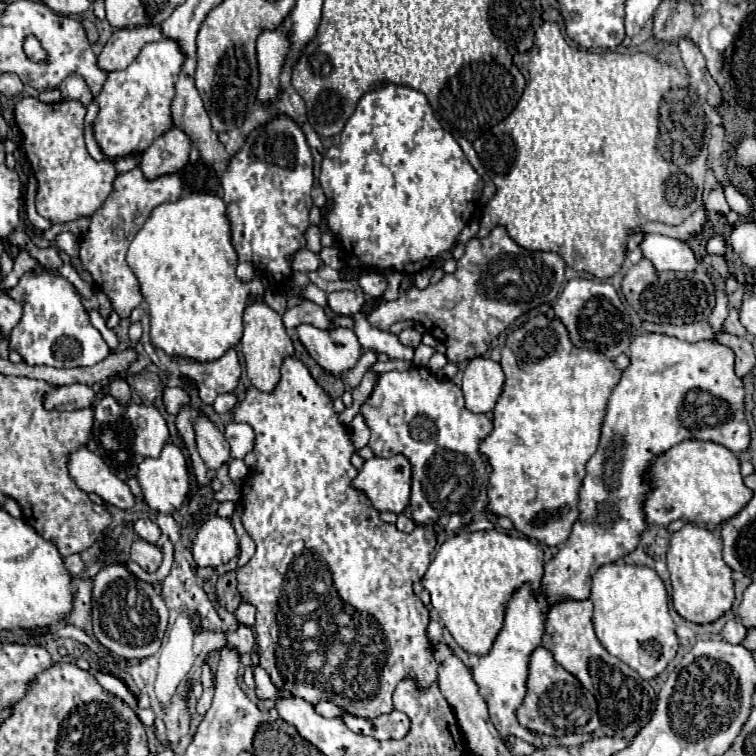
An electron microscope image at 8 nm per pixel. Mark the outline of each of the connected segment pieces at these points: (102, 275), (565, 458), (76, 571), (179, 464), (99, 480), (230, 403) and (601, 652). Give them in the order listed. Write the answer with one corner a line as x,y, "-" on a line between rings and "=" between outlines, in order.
136,165
132,171
118,175
118,179
114,181
112,195
106,199
104,207
90,217
88,233
80,241
80,261
82,267
92,275
96,287
110,299
114,311
122,319
126,319
130,311
144,301
138,279
134,277
132,269
126,265
128,245
134,239
134,235
140,231
152,209
158,207
160,203
178,199
180,193
182,193
182,181
178,173
146,179
140,167
=
536,315
534,319
528,319
522,327
514,329
506,337
500,365
502,365
502,369
506,373
506,383
504,383
504,391
502,391
502,395
500,395
496,407
494,407
494,431
480,445
480,451
488,457
488,461
492,465
492,475
490,475
490,485
488,485
488,511
492,511
494,515
508,517
514,523
514,529
524,533
528,539
536,539
538,543
544,543
544,545
562,545
568,539
568,535
572,531
572,525
578,519
578,491
580,491
582,479
586,477
586,461
594,455
594,451
598,447
600,427
602,427
604,415
606,415
608,395
612,393
612,389
620,381
622,371
604,353
594,353
594,351
588,351
588,349
578,349
570,341
570,335
568,335
566,327
562,325
562,321
548,319
546,315
=
78,553
68,555
68,557
64,559
64,563
66,563
66,569
70,571
70,575
80,575
82,569
84,569
84,563
82,563
82,559
80,559
=
166,443
160,457
146,457
138,465
138,483
144,501
150,509
160,513
174,513
186,499
188,473
182,451
=
80,447
70,455
68,469
80,489
86,493
98,493
104,503
116,505
120,509
132,509
136,505
136,497
128,483
118,479
108,461
92,453
88,447
=
226,393
226,395
218,395
216,401
214,401
214,411
216,413
228,413
236,407
236,397
232,393
=
564,601
556,603
548,611
544,643
552,651
554,659
570,671
594,697
598,703
598,717
602,731
612,737
634,739
636,733
650,721
656,711
656,693
648,681
644,681
636,671
624,665
620,659
612,657
596,639
592,627
592,601

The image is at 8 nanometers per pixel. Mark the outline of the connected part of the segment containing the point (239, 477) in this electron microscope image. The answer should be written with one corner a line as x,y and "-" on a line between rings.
230,459
230,463
228,463
228,475
230,475
230,479
238,485
238,487
242,487
244,485
244,481
246,481
246,477
248,477
248,467
246,467
246,463
244,461
236,461
236,459

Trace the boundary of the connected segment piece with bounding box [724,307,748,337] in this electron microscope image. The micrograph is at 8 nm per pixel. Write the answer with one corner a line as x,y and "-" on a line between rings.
730,309
730,315
728,315
728,319
726,319
726,323
724,323
724,327
726,327
726,331
728,333
732,333
732,335
738,335
738,337
748,337
748,331
744,329
744,325
740,323
740,317
738,317
738,309

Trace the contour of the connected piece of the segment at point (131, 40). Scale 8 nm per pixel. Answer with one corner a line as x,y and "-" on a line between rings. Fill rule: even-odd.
158,25
116,29
108,39
108,43
104,45
102,53
98,55
98,65
106,71
126,69
138,57
140,49
146,43
160,39
162,39
162,29

